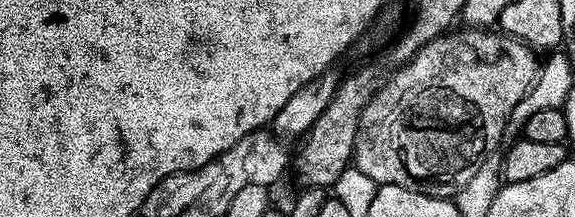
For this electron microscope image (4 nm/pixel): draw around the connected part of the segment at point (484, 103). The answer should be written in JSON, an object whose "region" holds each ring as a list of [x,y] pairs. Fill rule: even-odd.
{"region":[[[462,28],[453,32],[443,33],[433,39],[432,42],[426,43],[414,55],[407,64],[395,67],[394,72],[386,79],[383,79],[378,85],[374,97],[366,103],[366,108],[362,115],[358,117],[358,137],[354,140],[354,155],[352,157],[353,167],[358,168],[368,178],[372,178],[375,184],[395,184],[404,186],[408,190],[423,192],[429,196],[440,196],[443,198],[454,198],[462,187],[468,182],[474,174],[478,165],[490,152],[499,147],[498,143],[503,143],[505,134],[505,124],[509,122],[509,116],[514,110],[514,106],[524,98],[530,91],[537,78],[538,61],[534,55],[535,51],[528,45],[517,39],[509,39],[502,47],[503,37],[499,33],[492,33],[487,29]]]}

